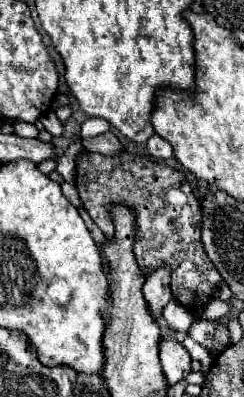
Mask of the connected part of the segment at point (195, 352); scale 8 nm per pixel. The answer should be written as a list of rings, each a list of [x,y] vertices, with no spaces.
[[[186,335],[182,343],[186,345],[186,349],[188,353],[190,353],[191,358],[202,363],[202,373],[204,373],[204,377],[206,377],[206,375],[208,375],[208,369],[212,367],[212,357],[208,355],[208,351],[206,351],[202,345],[198,345],[190,335]]]

